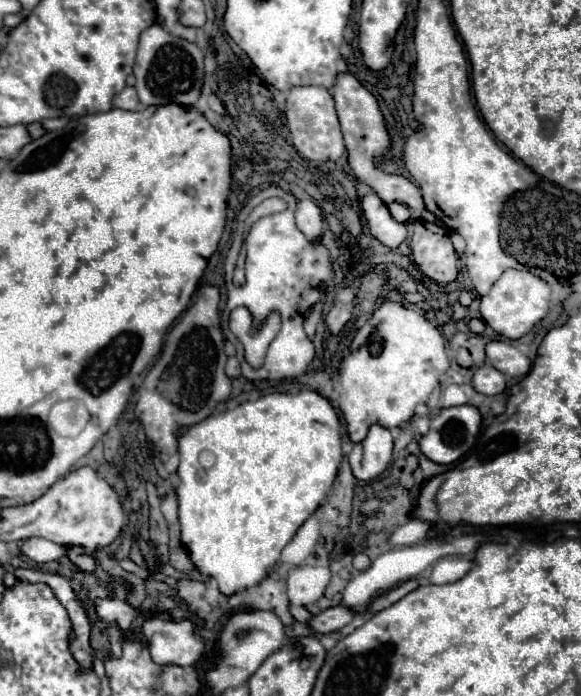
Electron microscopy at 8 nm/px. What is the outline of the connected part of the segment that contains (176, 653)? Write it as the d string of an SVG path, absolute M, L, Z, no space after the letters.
M149 617L143 623L141 637L157 665L191 667L203 653L203 641L189 619L163 621L159 617Z

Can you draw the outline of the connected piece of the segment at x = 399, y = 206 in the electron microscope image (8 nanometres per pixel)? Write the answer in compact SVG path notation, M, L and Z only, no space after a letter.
M392 202L388 205L388 209L393 218L397 219L397 221L401 221L401 223L405 223L405 221L411 219L411 217L409 217L409 207L405 204Z

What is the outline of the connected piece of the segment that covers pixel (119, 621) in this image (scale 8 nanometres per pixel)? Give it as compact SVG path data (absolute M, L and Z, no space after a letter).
M99 599L97 601L97 615L101 621L115 623L123 633L129 629L131 621L139 611L119 599Z

